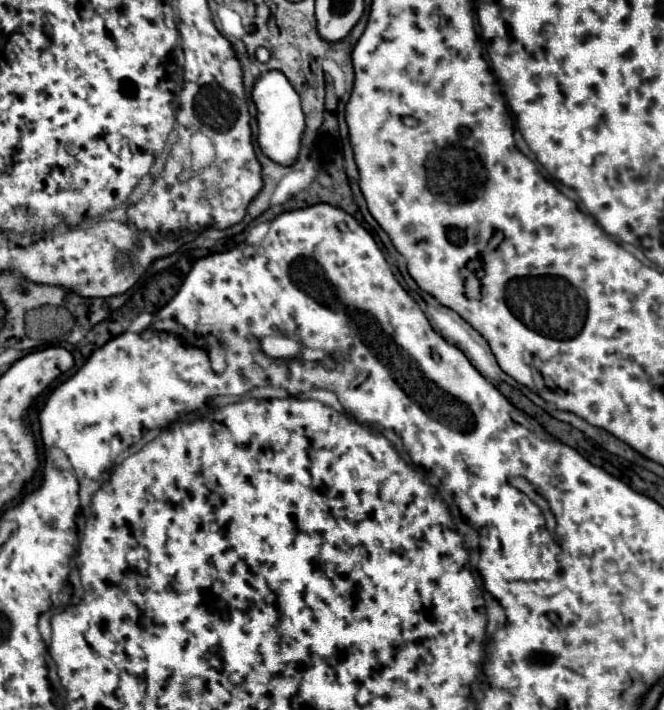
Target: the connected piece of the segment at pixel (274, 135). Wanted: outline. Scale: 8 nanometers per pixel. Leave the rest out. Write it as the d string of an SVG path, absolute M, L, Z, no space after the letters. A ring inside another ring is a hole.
M268 70L262 74L252 88L252 100L256 104L256 122L258 122L258 144L262 152L284 166L294 164L298 150L300 150L300 140L304 132L304 114L300 108L300 96L288 82L288 78L280 70Z

